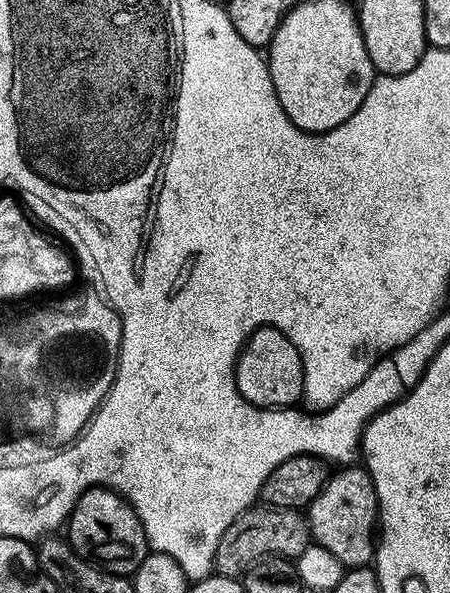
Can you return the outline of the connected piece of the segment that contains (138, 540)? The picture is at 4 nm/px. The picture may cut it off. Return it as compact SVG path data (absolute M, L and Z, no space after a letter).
M88 489L77 500L77 506L67 522L67 540L73 550L90 563L96 563L108 573L133 575L151 552L149 540L136 511L125 498L112 489Z

